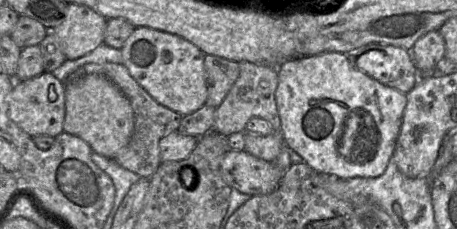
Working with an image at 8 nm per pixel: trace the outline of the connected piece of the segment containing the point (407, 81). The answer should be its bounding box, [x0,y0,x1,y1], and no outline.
[342,44,419,94]

